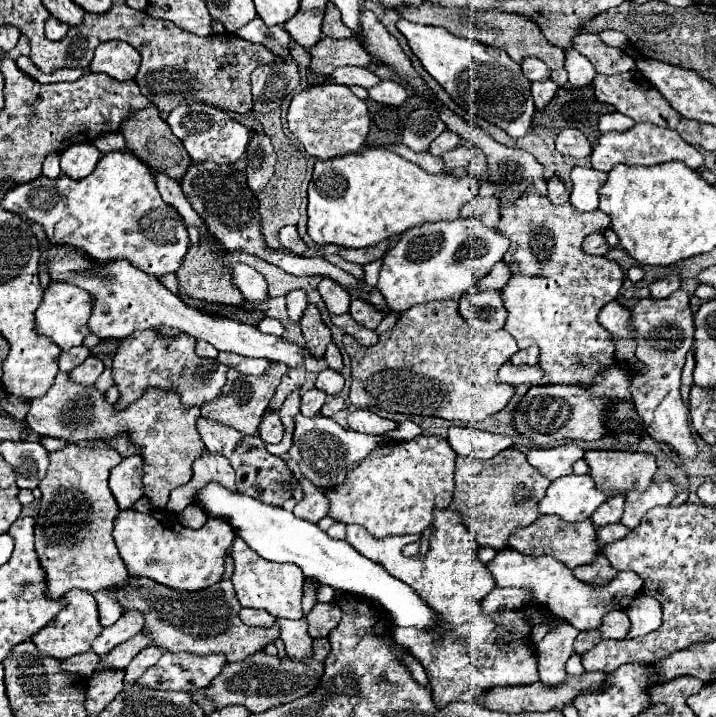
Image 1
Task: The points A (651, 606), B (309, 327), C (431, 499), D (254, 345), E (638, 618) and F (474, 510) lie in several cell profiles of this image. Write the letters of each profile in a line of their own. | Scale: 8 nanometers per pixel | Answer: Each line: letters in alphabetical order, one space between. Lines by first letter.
A E
B
C
D
F

